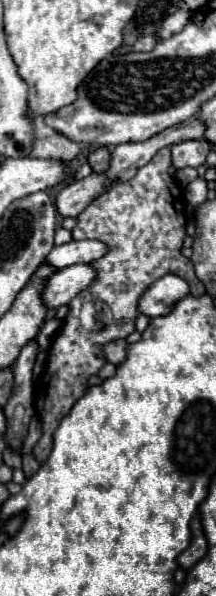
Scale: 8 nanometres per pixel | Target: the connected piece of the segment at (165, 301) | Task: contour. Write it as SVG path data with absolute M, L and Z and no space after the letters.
M164 275L140 297L138 309L148 317L162 317L172 311L176 301L188 295L188 283L178 275Z

